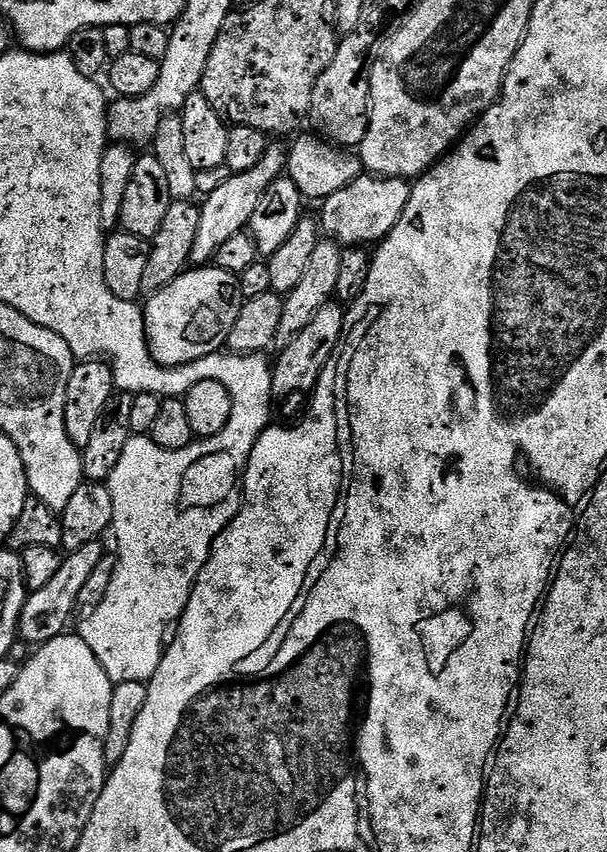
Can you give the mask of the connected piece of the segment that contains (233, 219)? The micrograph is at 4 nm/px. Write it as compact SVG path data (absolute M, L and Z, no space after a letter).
M270 146L262 162L258 162L254 170L225 175L225 180L200 204L198 238L194 238L191 263L196 266L207 265L215 257L218 246L222 246L229 238L234 238L234 234L245 231L254 218L254 210L258 210L258 202L262 202L262 194L266 194L268 187L274 181L281 179L285 172L285 149Z

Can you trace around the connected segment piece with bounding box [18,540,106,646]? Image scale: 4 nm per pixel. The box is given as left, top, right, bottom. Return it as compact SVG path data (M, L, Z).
M100 540L94 542L86 542L86 546L82 546L82 550L77 552L69 552L61 559L58 574L54 574L54 578L47 584L42 586L42 590L28 593L28 601L26 606L22 606L22 618L20 619L19 639L24 640L31 646L39 646L50 642L54 638L65 635L68 619L71 618L72 612L77 611L76 603L78 602L78 594L82 591L82 585L90 578L90 574L98 566L98 562L102 562L102 558L106 554L106 548L103 548Z

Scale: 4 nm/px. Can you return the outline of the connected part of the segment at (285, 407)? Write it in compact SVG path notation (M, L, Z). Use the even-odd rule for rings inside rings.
M329 302L322 306L318 314L314 314L306 330L283 345L280 357L275 357L272 365L272 398L275 411L279 415L281 412L288 419L285 421L295 421L305 411L306 401L316 391L316 383L320 380L326 362L330 362L330 358L336 353L336 347L340 345L345 311L345 305L339 302Z

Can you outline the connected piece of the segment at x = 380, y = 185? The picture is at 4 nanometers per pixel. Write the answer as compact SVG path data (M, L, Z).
M361 174L346 190L338 190L338 194L330 194L322 201L324 209L318 212L320 227L341 246L375 246L394 230L411 193L412 184L407 180Z

